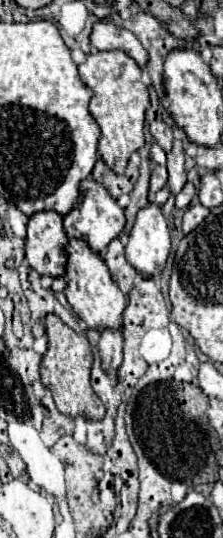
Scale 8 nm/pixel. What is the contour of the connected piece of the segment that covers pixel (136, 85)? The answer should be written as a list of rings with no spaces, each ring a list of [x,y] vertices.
[[[110,50],[88,54],[86,62],[78,66],[78,72],[82,82],[86,82],[86,86],[90,86],[94,92],[90,100],[90,114],[102,130],[98,152],[116,174],[122,174],[130,154],[144,146],[144,112],[150,98],[148,88],[140,80],[142,70],[126,52]]]

